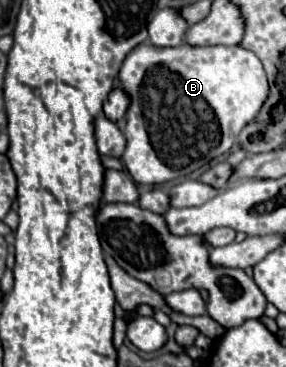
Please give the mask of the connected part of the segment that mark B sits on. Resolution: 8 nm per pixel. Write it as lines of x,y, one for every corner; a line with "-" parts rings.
141,43
123,61
119,79
121,87
131,97
125,125
127,147
121,159
133,181
139,185
157,185
191,175
193,171
207,165
211,159
229,153
233,143
237,141
239,131
251,119
255,119
269,93
267,75
261,61
253,51
247,51
241,45
187,47
183,43
173,49
159,49
151,47
149,43

